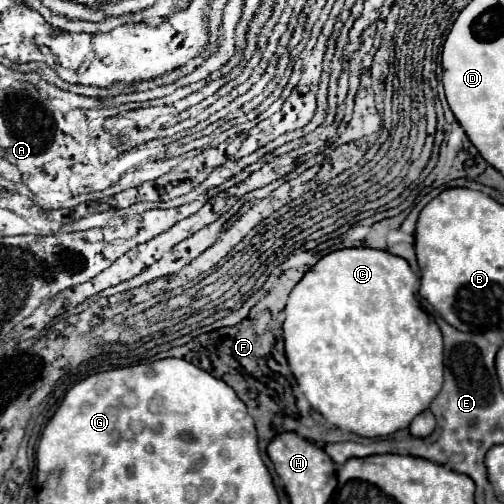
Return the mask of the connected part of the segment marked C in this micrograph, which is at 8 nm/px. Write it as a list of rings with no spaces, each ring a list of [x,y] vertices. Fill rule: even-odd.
[[[346,248],[346,250],[336,250],[326,254],[324,258],[320,258],[306,274],[304,278],[294,286],[294,290],[290,292],[288,304],[284,308],[284,344],[286,344],[286,358],[292,370],[295,384],[292,387],[294,394],[306,394],[308,402],[312,404],[312,408],[316,412],[320,412],[330,424],[338,426],[340,430],[348,430],[366,438],[376,438],[376,436],[388,436],[396,430],[408,428],[408,424],[412,422],[414,416],[418,416],[420,412],[428,410],[428,406],[432,404],[432,400],[438,396],[438,392],[442,390],[442,332],[438,328],[438,324],[430,318],[428,322],[428,314],[422,308],[418,296],[418,278],[412,272],[412,268],[408,266],[408,262],[400,256],[394,256],[390,252],[384,250],[374,250],[374,248]]]

